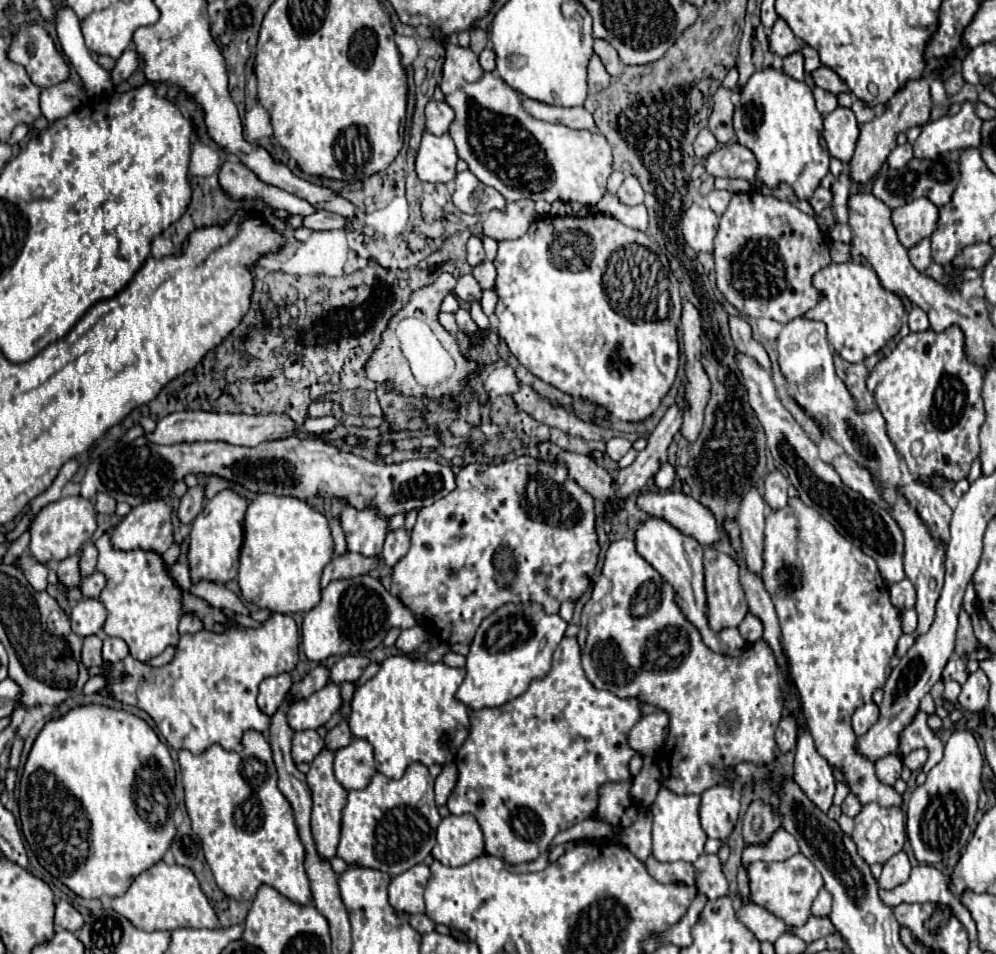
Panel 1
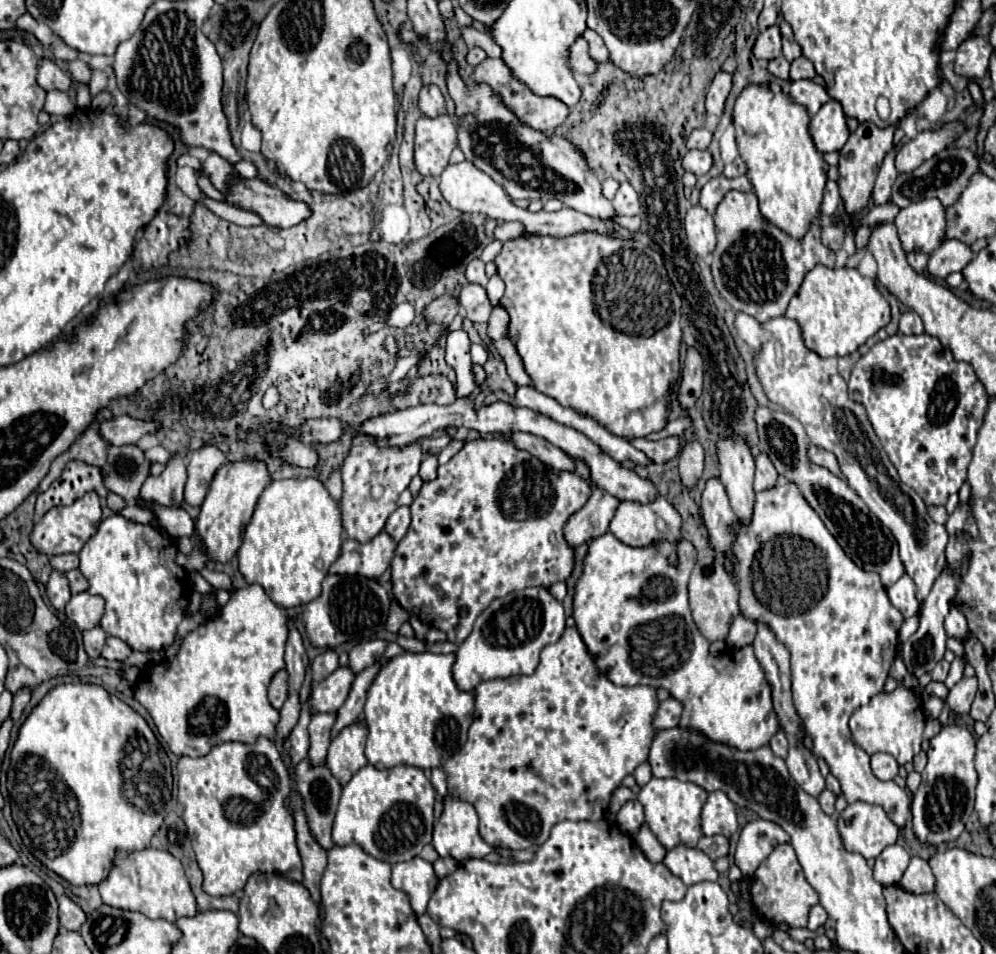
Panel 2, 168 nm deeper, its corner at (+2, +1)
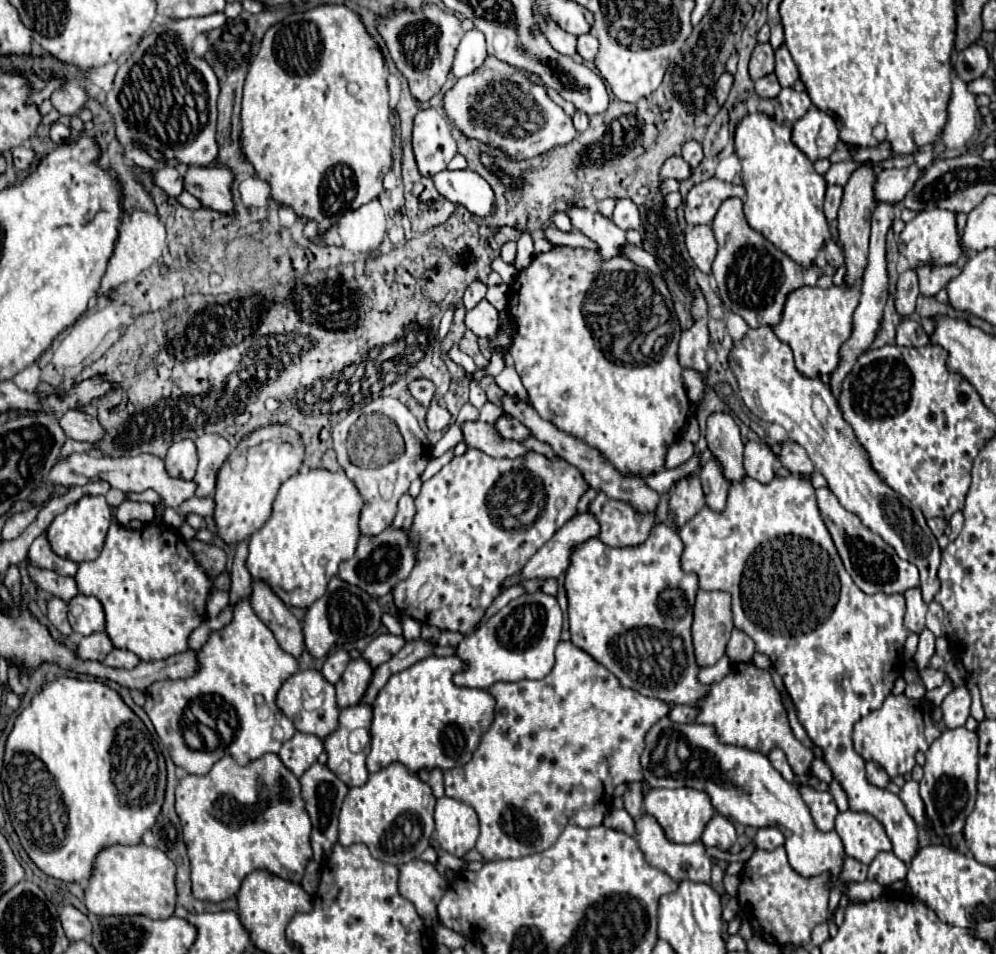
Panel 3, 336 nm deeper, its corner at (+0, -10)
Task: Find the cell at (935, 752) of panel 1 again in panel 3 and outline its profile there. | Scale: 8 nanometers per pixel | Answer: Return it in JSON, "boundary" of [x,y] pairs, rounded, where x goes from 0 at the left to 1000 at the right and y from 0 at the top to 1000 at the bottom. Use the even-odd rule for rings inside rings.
{"boundary":[[[893,729],[885,743],[862,754],[856,766],[858,787],[868,798],[881,798],[895,814],[909,812],[919,804],[919,789],[931,787],[933,781],[945,770],[943,762],[935,756],[935,745],[929,735],[917,735],[909,729]]]}

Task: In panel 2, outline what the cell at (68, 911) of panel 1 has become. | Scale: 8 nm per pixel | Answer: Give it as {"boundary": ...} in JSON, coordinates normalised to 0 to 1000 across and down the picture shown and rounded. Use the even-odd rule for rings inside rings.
{"boundary":[[[59,939],[59,964],[61,971],[67,975],[79,975],[81,969],[85,966],[85,956],[67,939]]]}

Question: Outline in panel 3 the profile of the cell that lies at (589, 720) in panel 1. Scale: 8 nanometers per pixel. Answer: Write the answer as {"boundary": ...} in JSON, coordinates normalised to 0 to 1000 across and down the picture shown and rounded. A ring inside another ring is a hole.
{"boundary":[[[563,672],[559,676],[557,682],[557,697],[555,703],[545,710],[543,714],[519,714],[519,716],[497,716],[489,722],[495,731],[497,731],[497,752],[493,762],[485,768],[479,787],[475,789],[475,796],[471,800],[467,800],[465,804],[457,804],[457,806],[449,806],[445,810],[447,814],[447,833],[461,838],[469,844],[473,844],[483,861],[483,875],[479,879],[479,892],[491,900],[491,903],[501,903],[501,900],[521,900],[521,898],[529,898],[541,892],[547,892],[549,888],[553,888],[553,884],[557,884],[557,879],[565,873],[565,867],[569,865],[579,865],[579,867],[599,867],[605,863],[605,854],[609,852],[609,844],[615,838],[615,829],[619,823],[623,821],[636,821],[636,819],[646,819],[646,808],[644,808],[644,800],[642,794],[646,789],[646,779],[648,779],[648,770],[650,766],[672,747],[672,739],[662,735],[662,733],[654,733],[648,731],[636,722],[628,722],[621,718],[619,710],[609,703],[609,699],[605,699],[603,695],[599,695],[593,687],[589,687],[585,680],[577,678],[573,672]]]}

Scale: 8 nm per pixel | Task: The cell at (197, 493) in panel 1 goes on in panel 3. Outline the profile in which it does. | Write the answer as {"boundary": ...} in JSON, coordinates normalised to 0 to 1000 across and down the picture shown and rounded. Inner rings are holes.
{"boundary":[[[202,456],[196,462],[198,475],[200,475],[200,490],[196,496],[196,521],[212,521],[216,515],[216,500],[220,490],[226,485],[226,481],[232,475],[230,464],[220,456]]]}

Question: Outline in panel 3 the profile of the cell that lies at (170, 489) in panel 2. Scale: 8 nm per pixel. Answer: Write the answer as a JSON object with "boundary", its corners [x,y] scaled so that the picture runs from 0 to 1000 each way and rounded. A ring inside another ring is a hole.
{"boundary":[[[190,460],[174,464],[166,479],[166,490],[170,498],[180,498],[180,502],[194,502],[198,492],[196,464]]]}

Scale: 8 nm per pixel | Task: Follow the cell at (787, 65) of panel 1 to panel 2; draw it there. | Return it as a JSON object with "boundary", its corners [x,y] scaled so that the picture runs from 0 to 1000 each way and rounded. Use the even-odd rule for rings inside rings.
{"boundary":[[[782,59],[780,63],[774,63],[770,73],[778,80],[778,82],[784,82],[784,84],[792,84],[792,63],[788,63],[786,59]]]}

